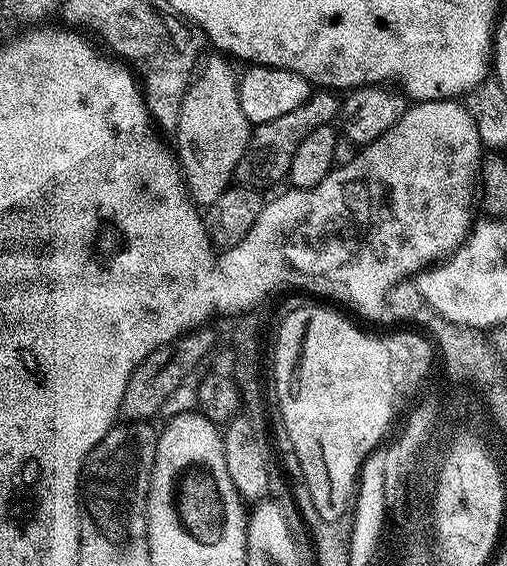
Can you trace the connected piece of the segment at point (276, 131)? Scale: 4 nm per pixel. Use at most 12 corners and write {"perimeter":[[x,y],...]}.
{"perimeter":[[316,89],[293,112],[252,129],[234,177],[284,181],[297,144],[332,125],[340,95]]}

